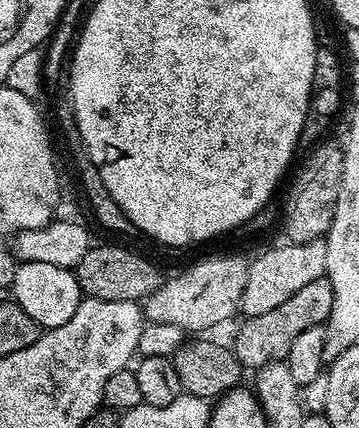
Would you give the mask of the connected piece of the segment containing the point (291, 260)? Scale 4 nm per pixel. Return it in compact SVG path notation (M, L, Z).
M324 238L312 240L311 243L290 245L281 243L278 249L269 249L261 253L257 258L249 261L249 274L247 283L243 287L243 295L239 306L240 312L246 318L255 315L267 315L279 307L279 303L285 303L312 280L324 276L326 267L326 243Z

